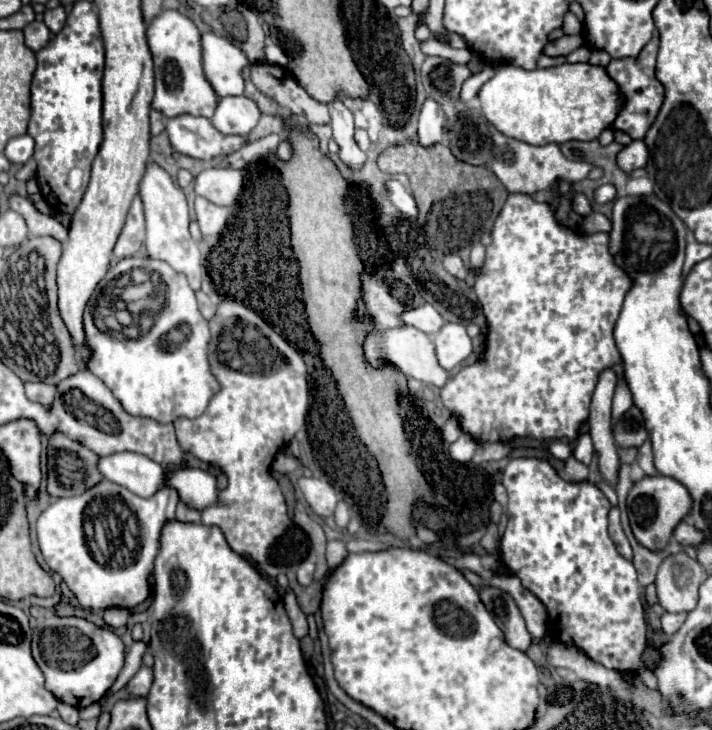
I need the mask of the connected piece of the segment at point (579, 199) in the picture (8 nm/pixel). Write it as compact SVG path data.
M574 194L574 202L572 202L572 208L580 214L580 216L590 216L592 214L592 206L588 202L588 198L584 194Z

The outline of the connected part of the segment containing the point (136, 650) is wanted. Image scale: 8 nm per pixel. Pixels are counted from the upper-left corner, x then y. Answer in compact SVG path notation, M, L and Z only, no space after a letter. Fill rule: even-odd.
M142 640L134 642L134 644L128 648L124 668L122 668L122 672L118 674L116 682L112 684L110 692L116 692L116 690L120 690L122 686L126 686L126 684L130 682L130 678L140 670L140 666L142 666L142 656L144 656L146 652L148 652L148 644L146 644L146 642L142 642Z

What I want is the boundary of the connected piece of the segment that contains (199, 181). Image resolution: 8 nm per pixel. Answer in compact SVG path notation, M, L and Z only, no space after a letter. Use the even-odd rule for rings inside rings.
M210 168L196 176L196 194L218 206L234 206L244 184L244 172L234 168Z

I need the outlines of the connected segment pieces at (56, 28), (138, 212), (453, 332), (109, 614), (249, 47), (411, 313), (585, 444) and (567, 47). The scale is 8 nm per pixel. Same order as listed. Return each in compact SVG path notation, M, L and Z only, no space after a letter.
M58 6L58 8L46 10L46 12L44 12L44 22L46 22L46 26L50 28L52 34L60 32L60 28L62 28L64 22L66 22L66 12L64 12L64 8Z
M136 196L134 202L132 202L132 208L128 212L126 224L122 228L122 234L118 236L118 242L114 246L114 256L116 258L134 256L142 248L144 236L146 236L146 228L144 228L142 200L140 200L140 196Z
M446 324L434 338L438 364L452 372L460 362L464 362L472 352L470 336L462 324Z
M108 608L102 618L108 626L122 628L122 626L126 626L126 622L130 618L130 610L126 610L126 608Z
M242 12L242 18L246 22L246 38L242 42L238 42L238 46L242 48L242 52L248 56L248 60L252 64L266 62L266 56L264 56L266 36L264 36L264 30L262 30L258 16L252 12Z
M428 302L420 304L418 308L404 310L404 312L400 314L400 318L402 318L404 324L410 324L410 326L426 332L426 334L436 334L436 332L444 326L442 316L440 316L440 314L436 312L436 308L430 306Z
M584 434L584 436L580 436L580 440L578 440L576 448L574 448L574 458L576 458L578 462L582 462L582 464L588 466L588 464L592 462L592 456L594 456L592 440L590 440L588 434Z
M562 36L562 38L554 40L554 42L550 42L544 48L544 54L548 54L548 56L568 56L570 52L574 52L582 44L584 44L582 36Z

